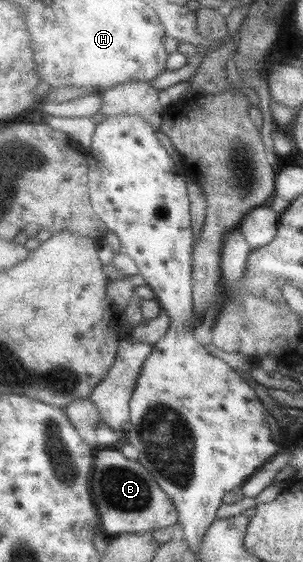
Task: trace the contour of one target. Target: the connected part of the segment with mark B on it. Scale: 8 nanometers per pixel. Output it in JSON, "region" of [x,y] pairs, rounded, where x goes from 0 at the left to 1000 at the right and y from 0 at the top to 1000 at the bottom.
{"region":[[[373,794],[323,797],[310,815],[307,890],[323,900],[337,947],[373,957],[396,950],[498,948],[584,931],[587,911],[568,886],[479,827],[416,817]]]}

